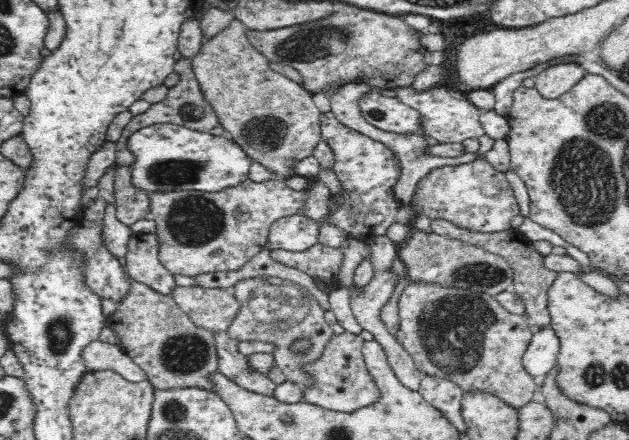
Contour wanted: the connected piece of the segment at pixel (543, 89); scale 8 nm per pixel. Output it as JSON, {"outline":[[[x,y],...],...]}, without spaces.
{"outline":[[[566,63],[553,65],[532,78],[535,82],[535,89],[541,97],[554,100],[567,93],[572,86],[576,86],[586,74],[580,65]]]}

